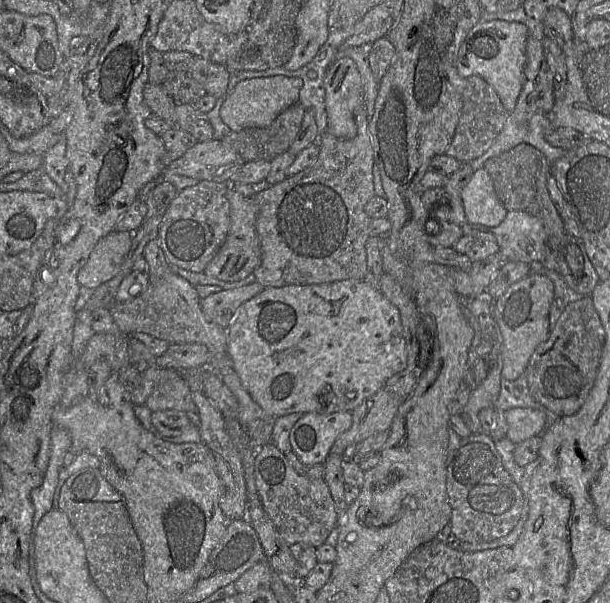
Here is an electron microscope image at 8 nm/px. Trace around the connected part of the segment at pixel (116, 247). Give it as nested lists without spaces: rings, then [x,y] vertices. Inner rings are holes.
[[[114,230],[101,238],[78,272],[79,284],[96,289],[114,278],[131,248],[133,235],[134,232]]]

